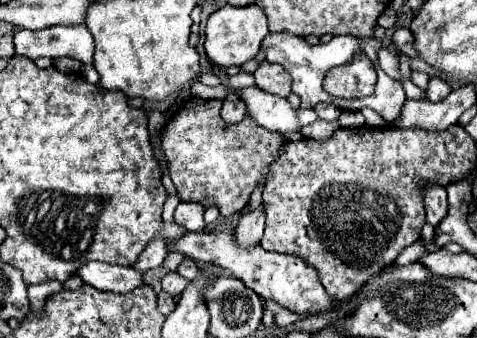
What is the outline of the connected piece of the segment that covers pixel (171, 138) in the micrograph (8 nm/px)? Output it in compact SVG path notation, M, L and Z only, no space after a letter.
M192 97L166 125L162 131L162 151L170 167L170 177L178 189L180 201L194 201L204 207L218 207L222 217L230 217L238 211L244 209L248 203L252 191L260 185L266 183L266 177L270 173L272 163L278 159L278 151L282 145L286 145L286 137L282 133L272 133L260 127L258 123L252 121L250 115L246 115L240 123L228 125L220 117L220 107L222 103L218 99L198 99Z

